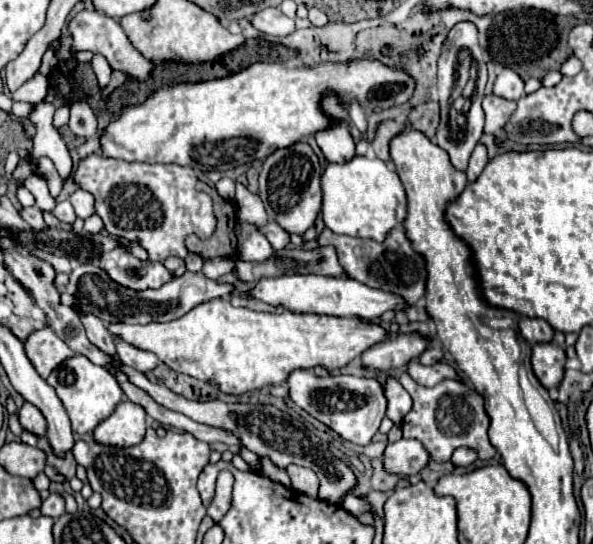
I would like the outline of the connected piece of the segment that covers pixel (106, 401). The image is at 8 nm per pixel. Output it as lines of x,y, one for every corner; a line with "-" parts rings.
73,355
71,359
67,359
59,367
55,367
53,373
47,377
47,383
51,387
55,387
57,397
61,399
61,403
71,419
73,431
79,433
81,437
91,433
103,419
107,419
115,411
117,403
121,401
121,393
123,393
117,379
107,369
93,365
83,355

